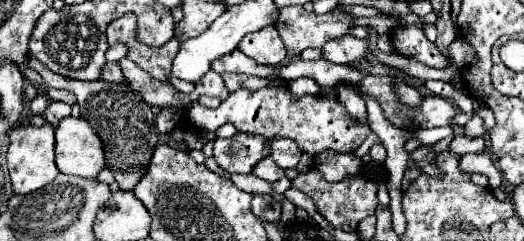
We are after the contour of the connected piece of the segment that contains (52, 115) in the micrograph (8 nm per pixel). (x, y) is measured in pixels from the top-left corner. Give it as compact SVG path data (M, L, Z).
M49 102L47 110L45 110L45 122L51 124L51 126L57 126L57 122L61 122L63 118L71 116L71 106L65 104L65 102Z

